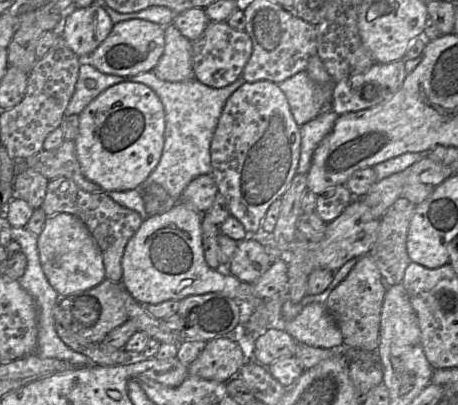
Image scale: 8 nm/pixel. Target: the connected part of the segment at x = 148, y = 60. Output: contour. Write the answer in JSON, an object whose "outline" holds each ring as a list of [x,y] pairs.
{"outline":[[[131,19],[114,24],[108,37],[83,61],[105,74],[133,76],[152,71],[163,52],[164,27],[147,20]]]}

